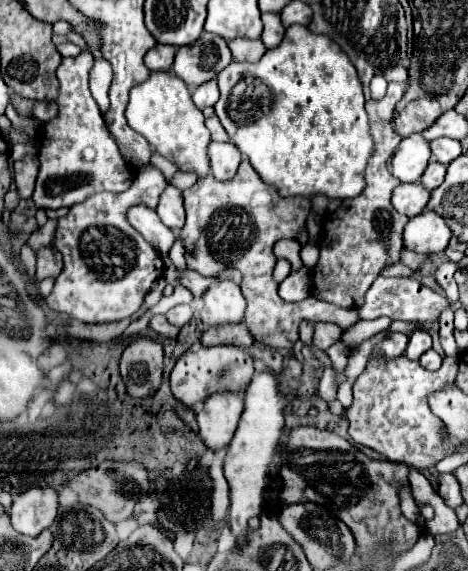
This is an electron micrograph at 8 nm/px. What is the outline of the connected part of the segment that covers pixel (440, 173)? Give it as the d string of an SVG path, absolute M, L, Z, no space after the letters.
M431 161L431 165L425 169L425 173L423 173L423 177L421 177L421 183L429 189L429 191L433 191L435 187L439 187L441 183L443 183L443 177L445 177L445 165L441 165L441 163L437 163L437 161Z

